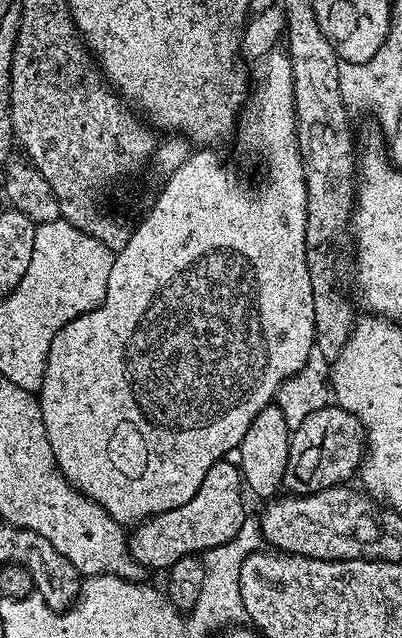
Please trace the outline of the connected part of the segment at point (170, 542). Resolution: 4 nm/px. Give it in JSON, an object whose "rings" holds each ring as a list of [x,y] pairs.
{"rings":[[[224,459],[215,463],[206,472],[197,494],[186,504],[134,526],[128,536],[128,549],[139,565],[148,570],[165,571],[179,558],[201,555],[217,546],[231,544],[242,534],[245,527],[245,507],[240,489],[245,484],[240,466],[230,461]]]}

